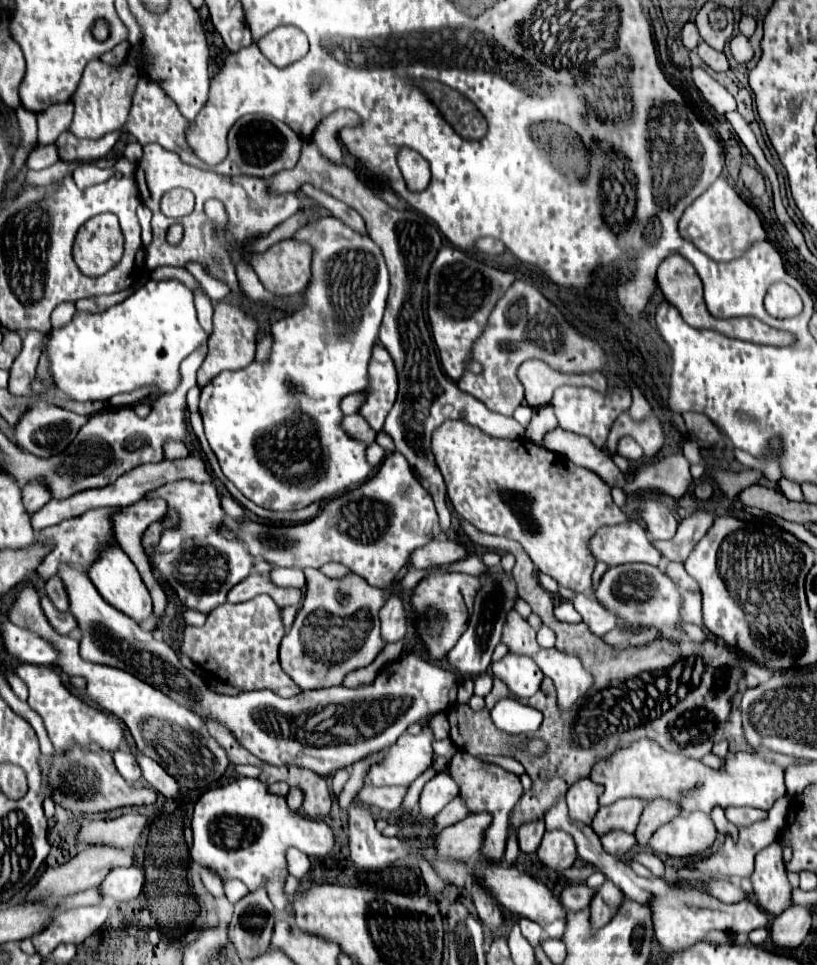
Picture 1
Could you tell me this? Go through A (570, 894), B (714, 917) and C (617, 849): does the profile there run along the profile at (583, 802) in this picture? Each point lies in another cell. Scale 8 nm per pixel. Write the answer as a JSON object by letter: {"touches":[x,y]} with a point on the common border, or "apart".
{"A":"apart","B":{"touches":[573,817]},"C":"apart"}

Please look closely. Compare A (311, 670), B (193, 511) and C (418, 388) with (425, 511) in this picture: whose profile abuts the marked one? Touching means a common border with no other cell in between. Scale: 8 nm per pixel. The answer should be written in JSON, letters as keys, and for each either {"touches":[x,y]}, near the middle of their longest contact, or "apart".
{"A":{"touches":[367,582]},"B":{"touches":[242,541]},"C":{"touches":[423,488]}}

